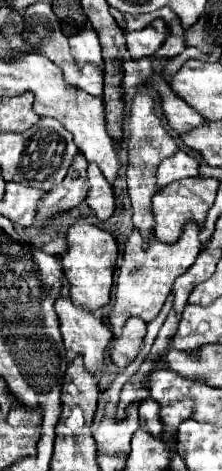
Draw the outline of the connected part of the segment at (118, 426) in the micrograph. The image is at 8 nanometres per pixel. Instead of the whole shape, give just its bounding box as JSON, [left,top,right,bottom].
[93,373,139,455]

